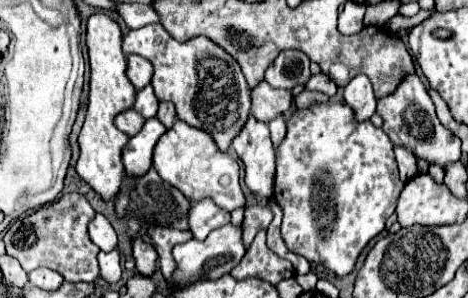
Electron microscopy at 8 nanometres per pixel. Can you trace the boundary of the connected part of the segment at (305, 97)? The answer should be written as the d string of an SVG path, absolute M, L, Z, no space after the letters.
M301 91L297 97L295 97L295 107L297 109L305 109L305 107L311 107L313 103L325 103L329 101L329 97L325 97L325 93L313 93L313 91Z

